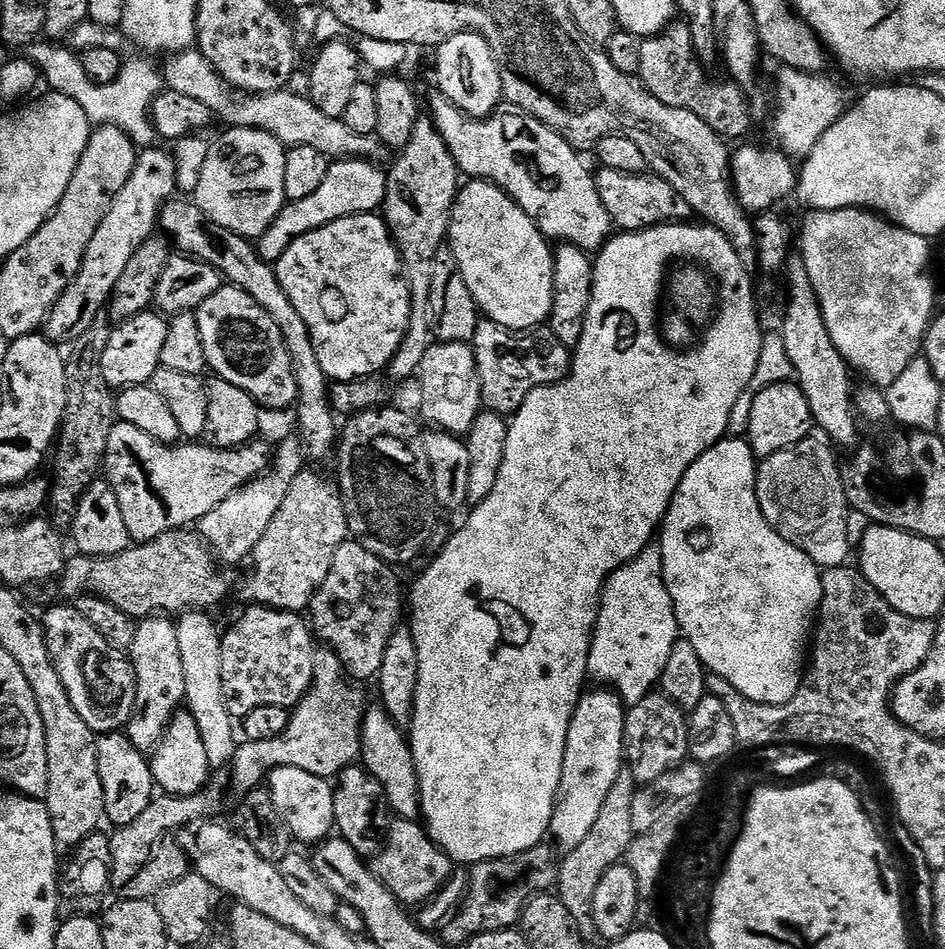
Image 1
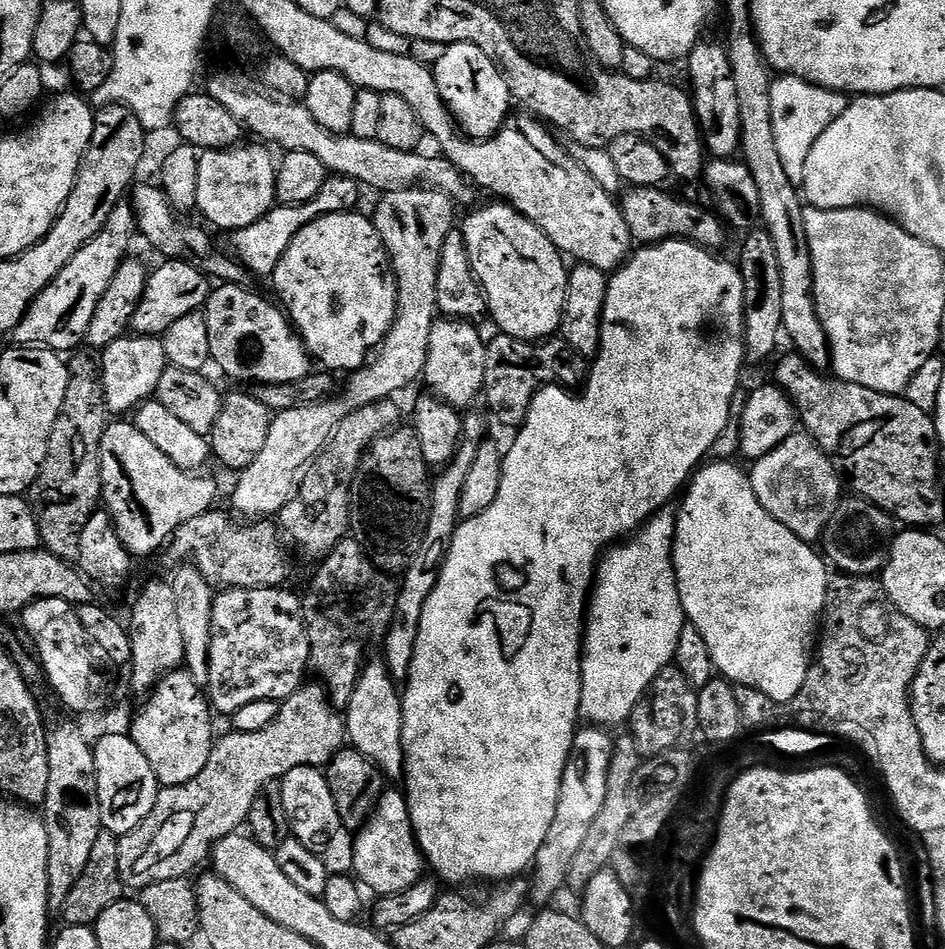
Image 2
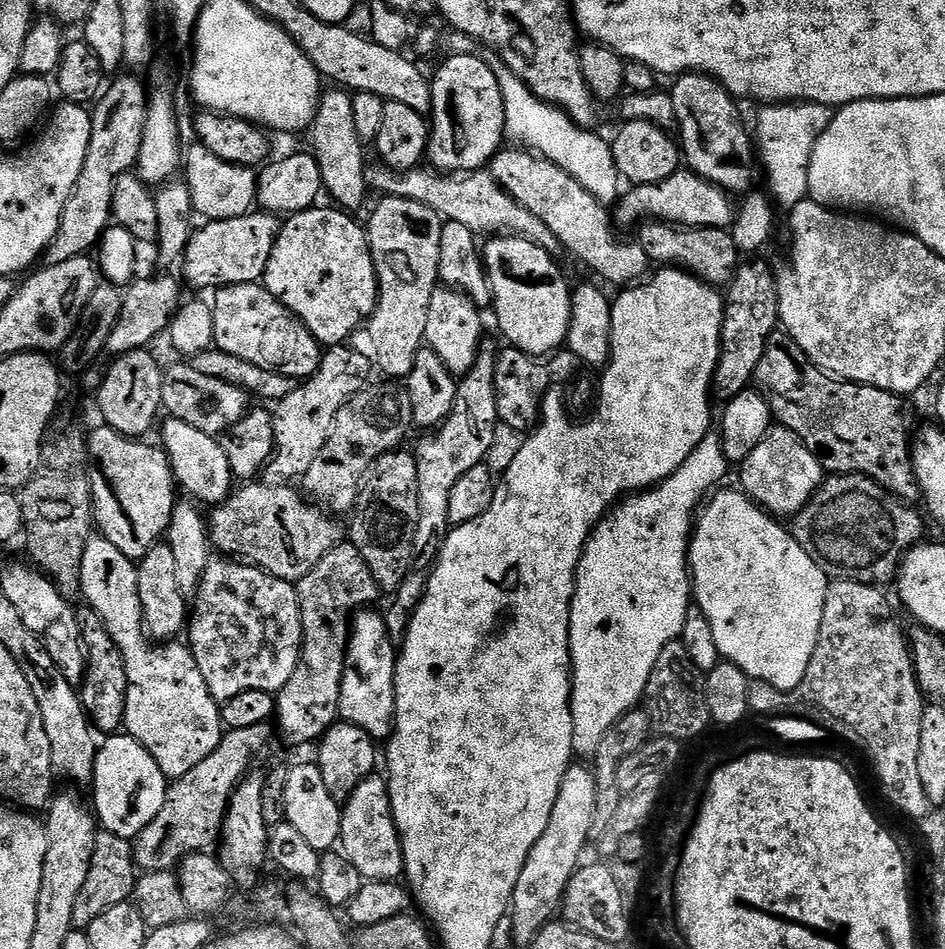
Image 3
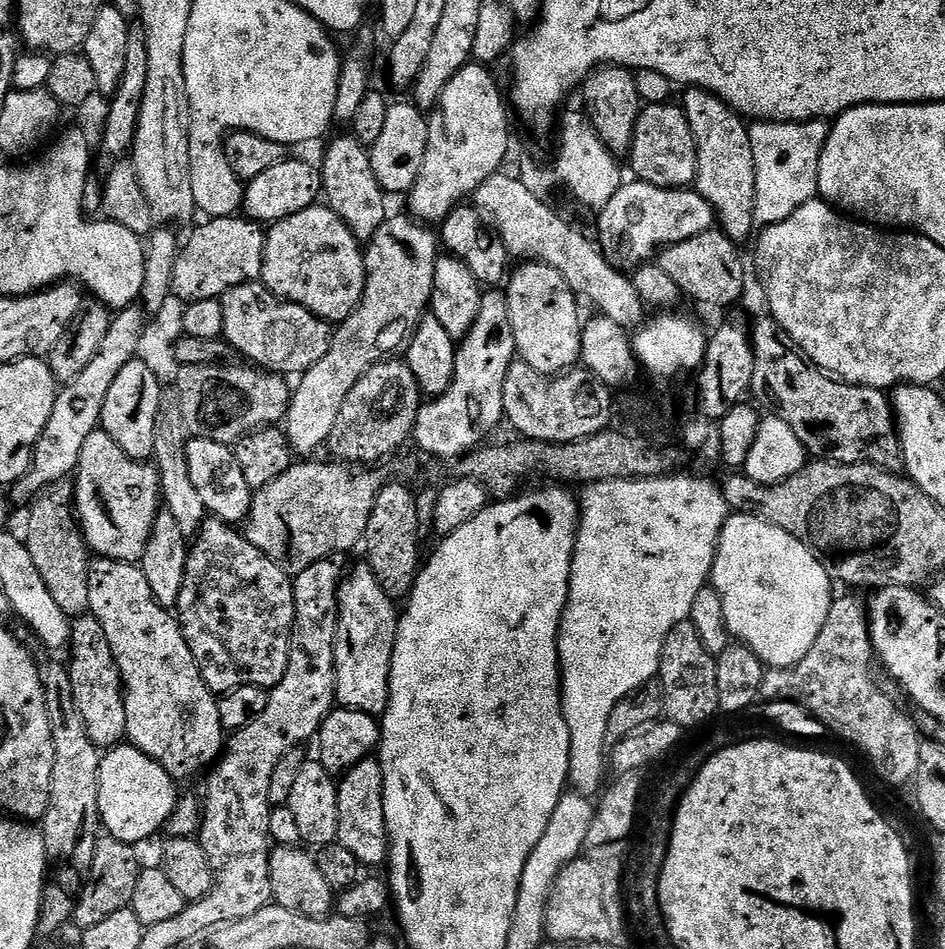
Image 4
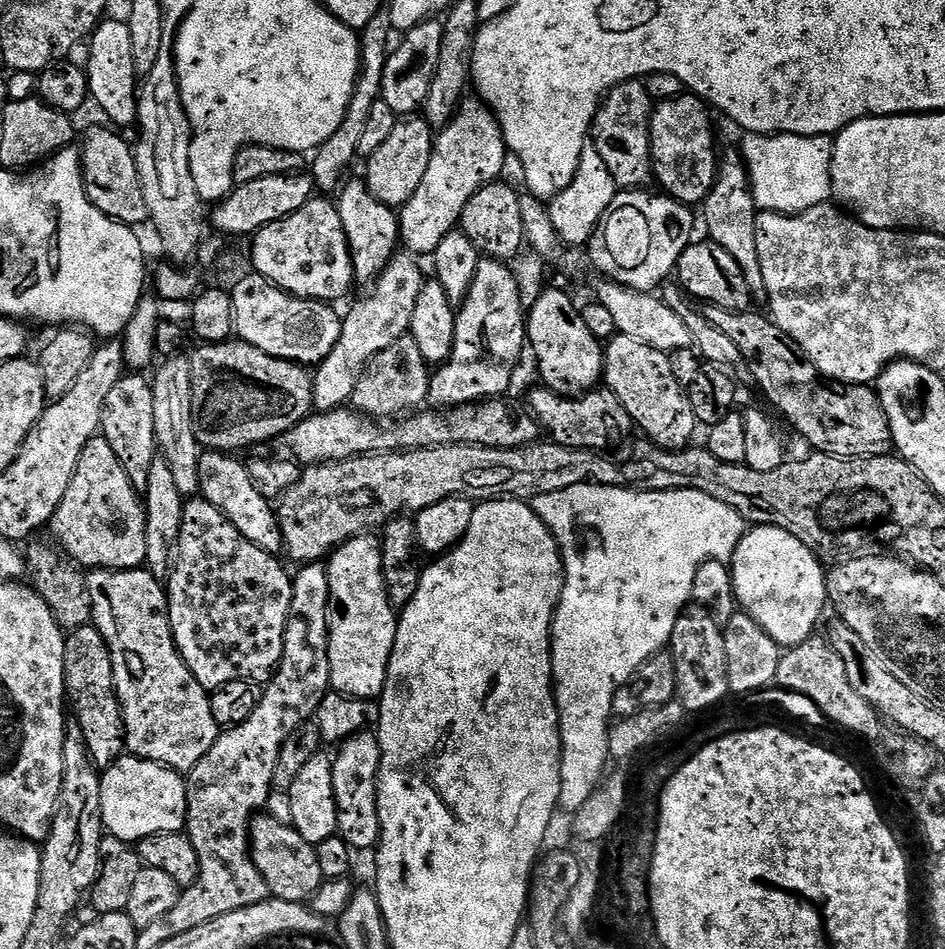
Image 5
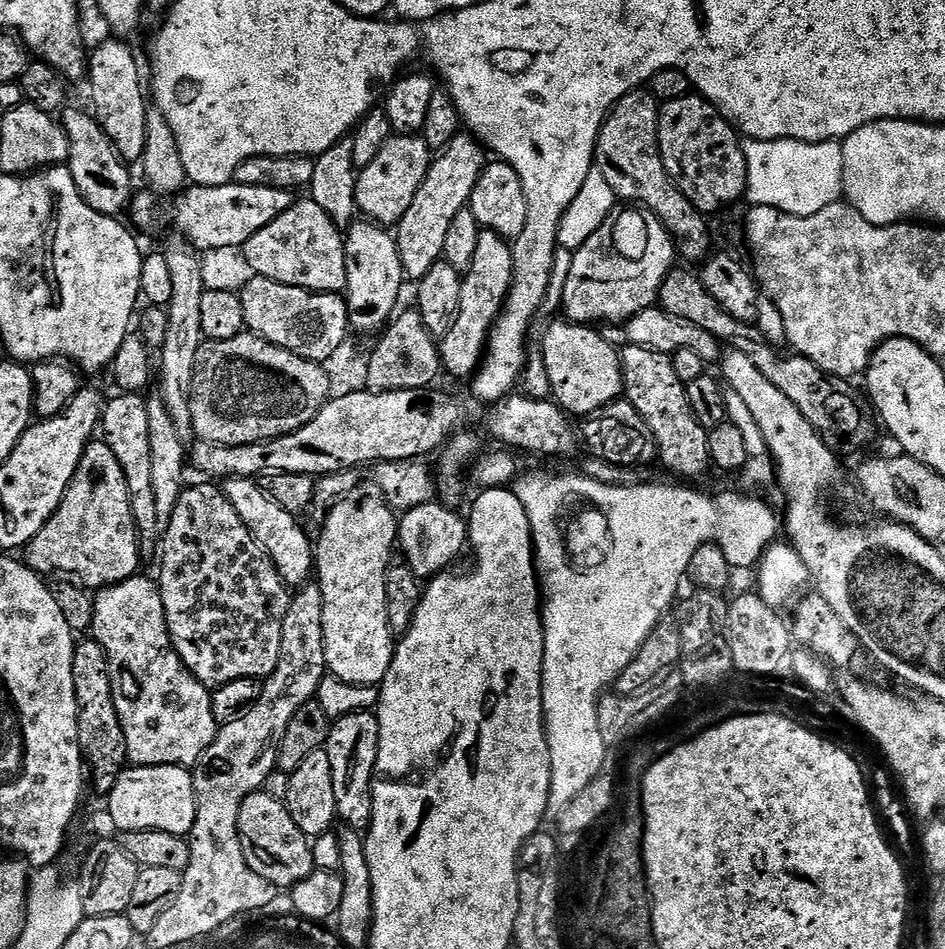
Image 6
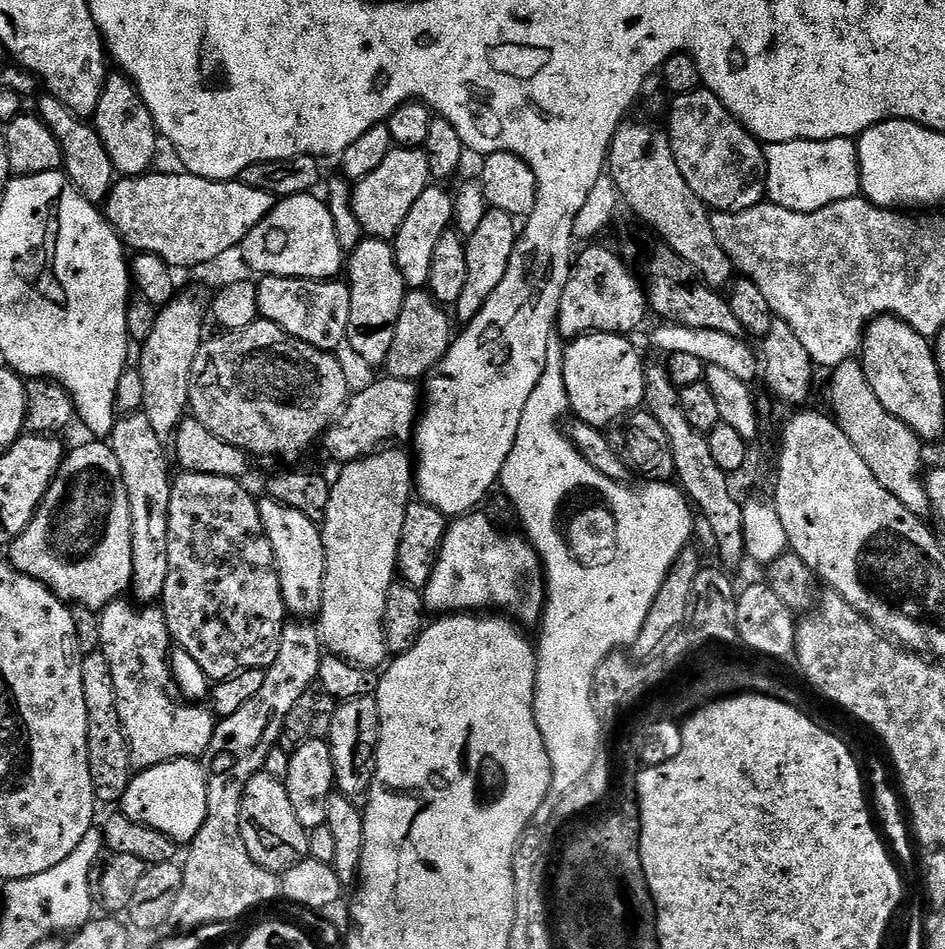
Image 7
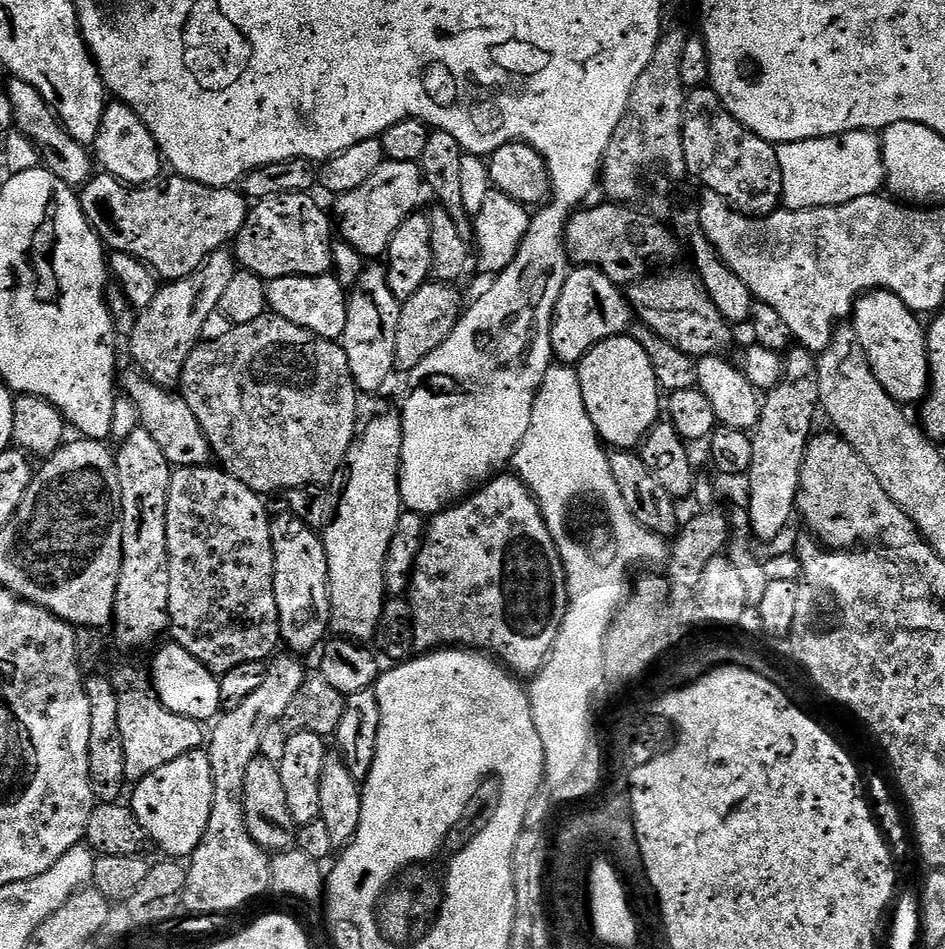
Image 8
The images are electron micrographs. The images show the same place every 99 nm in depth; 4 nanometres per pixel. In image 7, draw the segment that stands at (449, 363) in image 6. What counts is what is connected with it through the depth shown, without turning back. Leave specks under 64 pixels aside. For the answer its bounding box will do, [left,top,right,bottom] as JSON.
[454,208,518,322]

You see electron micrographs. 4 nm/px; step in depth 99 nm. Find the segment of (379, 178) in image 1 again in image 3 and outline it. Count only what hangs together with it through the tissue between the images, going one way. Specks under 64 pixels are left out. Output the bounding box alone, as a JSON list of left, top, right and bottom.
[183,210,282,290]

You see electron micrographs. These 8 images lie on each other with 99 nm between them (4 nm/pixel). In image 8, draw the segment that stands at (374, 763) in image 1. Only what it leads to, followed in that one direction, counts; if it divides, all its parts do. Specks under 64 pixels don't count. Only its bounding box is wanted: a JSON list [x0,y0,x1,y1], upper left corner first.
[322,416,402,642]

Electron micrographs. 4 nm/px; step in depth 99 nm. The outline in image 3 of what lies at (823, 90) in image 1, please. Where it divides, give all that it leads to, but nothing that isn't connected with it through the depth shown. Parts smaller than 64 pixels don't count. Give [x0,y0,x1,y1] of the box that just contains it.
[754,102,834,210]

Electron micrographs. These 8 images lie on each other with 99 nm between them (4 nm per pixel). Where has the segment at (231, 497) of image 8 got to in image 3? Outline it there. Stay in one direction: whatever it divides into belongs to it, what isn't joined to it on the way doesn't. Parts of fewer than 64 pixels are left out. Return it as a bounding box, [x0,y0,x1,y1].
[186,558,304,702]

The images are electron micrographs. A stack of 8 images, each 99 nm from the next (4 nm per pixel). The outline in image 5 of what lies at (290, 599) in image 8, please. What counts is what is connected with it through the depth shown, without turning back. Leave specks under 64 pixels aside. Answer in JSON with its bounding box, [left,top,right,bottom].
[198,450,282,554]

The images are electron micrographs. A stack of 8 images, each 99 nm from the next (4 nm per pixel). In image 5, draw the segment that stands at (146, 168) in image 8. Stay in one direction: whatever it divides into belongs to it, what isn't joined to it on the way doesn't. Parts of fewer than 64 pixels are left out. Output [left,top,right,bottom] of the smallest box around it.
[88,19,138,130]

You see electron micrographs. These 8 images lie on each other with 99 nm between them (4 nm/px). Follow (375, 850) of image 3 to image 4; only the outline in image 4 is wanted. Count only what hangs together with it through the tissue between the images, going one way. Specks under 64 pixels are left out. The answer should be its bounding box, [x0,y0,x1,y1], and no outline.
[337,758,389,865]

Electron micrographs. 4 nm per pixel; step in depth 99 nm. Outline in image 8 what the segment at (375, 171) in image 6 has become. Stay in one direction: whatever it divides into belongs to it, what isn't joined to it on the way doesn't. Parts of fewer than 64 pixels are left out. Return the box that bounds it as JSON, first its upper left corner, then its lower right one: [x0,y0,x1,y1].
[334,159,426,258]

